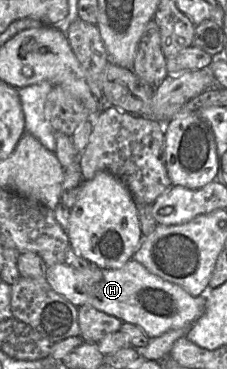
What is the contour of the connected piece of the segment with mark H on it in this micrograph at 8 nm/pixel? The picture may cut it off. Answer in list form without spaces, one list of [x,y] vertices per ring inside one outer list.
[[[129,260],[118,269],[102,269],[93,264],[78,270],[65,263],[46,269],[51,288],[73,305],[90,305],[122,322],[140,327],[149,338],[158,337],[173,329],[191,327],[204,313],[206,298],[193,297],[181,286],[148,271],[142,264]]]

